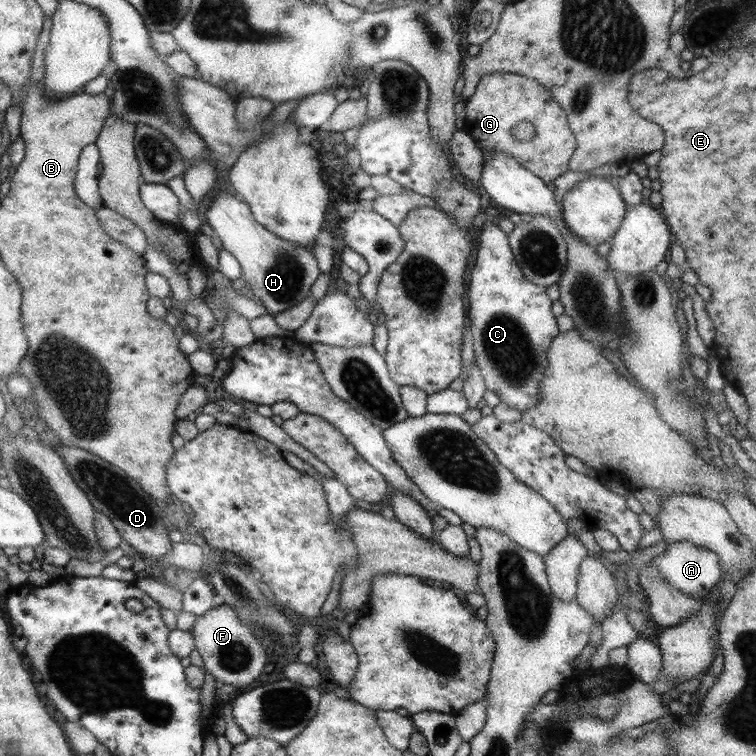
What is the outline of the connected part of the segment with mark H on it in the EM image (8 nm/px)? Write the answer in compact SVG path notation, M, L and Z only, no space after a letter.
M229 193L219 194L205 212L207 224L219 237L221 245L240 265L241 280L238 285L250 290L258 304L272 317L296 306L310 295L311 284L320 271L311 248L297 247L276 238L252 217L247 202Z

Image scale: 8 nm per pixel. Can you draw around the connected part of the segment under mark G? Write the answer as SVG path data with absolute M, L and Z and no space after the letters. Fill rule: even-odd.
M491 73L482 76L465 103L465 122L462 130L467 132L481 152L501 152L501 154L509 154L511 158L515 158L515 162L519 162L519 166L523 166L525 170L532 172L543 182L551 182L553 178L557 178L559 174L563 174L569 170L568 164L571 155L575 150L575 137L569 130L567 119L563 109L551 98L551 94L543 88L535 79L524 77L520 74L513 73ZM517 122L529 122L535 133L531 138L521 142L511 135L511 128Z

